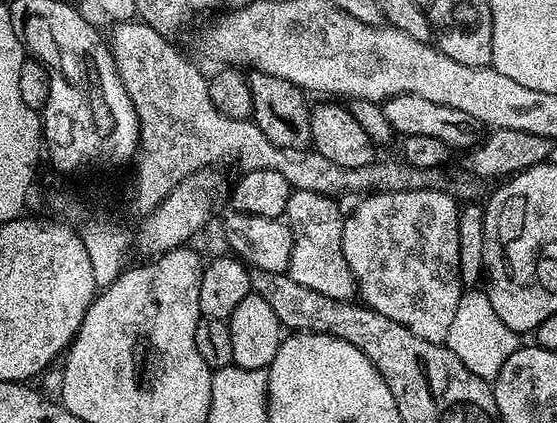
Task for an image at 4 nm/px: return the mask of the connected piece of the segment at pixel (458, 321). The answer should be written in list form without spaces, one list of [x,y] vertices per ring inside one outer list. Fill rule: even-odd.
[[[467,289],[459,299],[457,313],[453,313],[453,325],[449,325],[445,346],[477,377],[494,381],[501,365],[505,365],[507,358],[521,346],[521,339],[493,313],[486,290]]]

